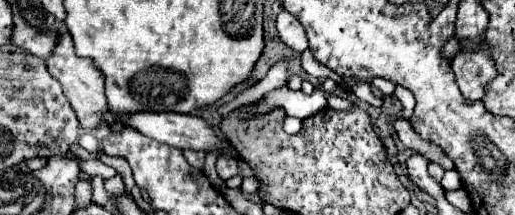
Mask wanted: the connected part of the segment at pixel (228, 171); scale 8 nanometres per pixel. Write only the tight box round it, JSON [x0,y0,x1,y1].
[217,157,239,181]

